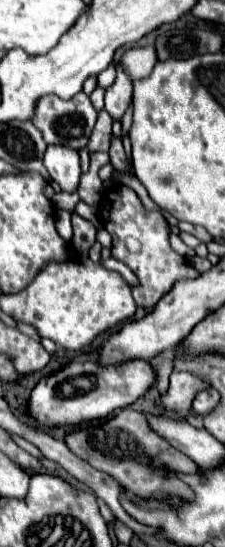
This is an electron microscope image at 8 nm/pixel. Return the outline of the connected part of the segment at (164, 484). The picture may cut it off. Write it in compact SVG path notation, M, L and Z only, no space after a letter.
M130 406L104 424L80 426L78 430L66 436L66 444L76 456L92 464L96 470L108 472L128 492L142 498L148 498L150 494L162 490L190 502L194 498L194 490L190 490L190 486L186 486L186 482L182 482L178 474L198 474L202 480L206 480L202 468L198 468L198 464L194 464L192 458L188 458L186 454L170 446L166 438L150 430L148 418L142 412L132 410Z

